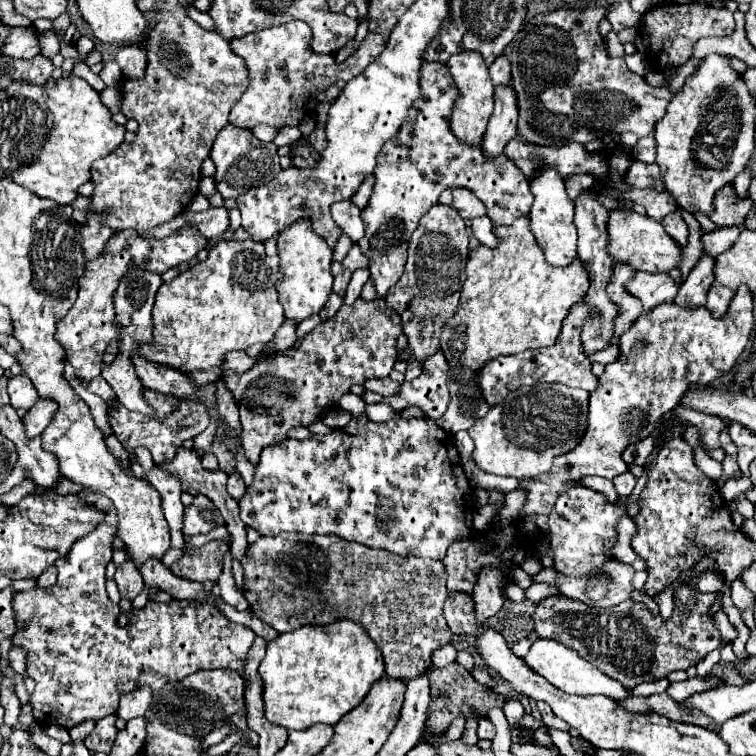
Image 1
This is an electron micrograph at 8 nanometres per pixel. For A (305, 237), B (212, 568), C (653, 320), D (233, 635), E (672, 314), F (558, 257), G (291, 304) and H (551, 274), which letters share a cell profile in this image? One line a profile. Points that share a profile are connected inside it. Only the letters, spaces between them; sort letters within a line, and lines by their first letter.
A G
B
C E
D
F
H

